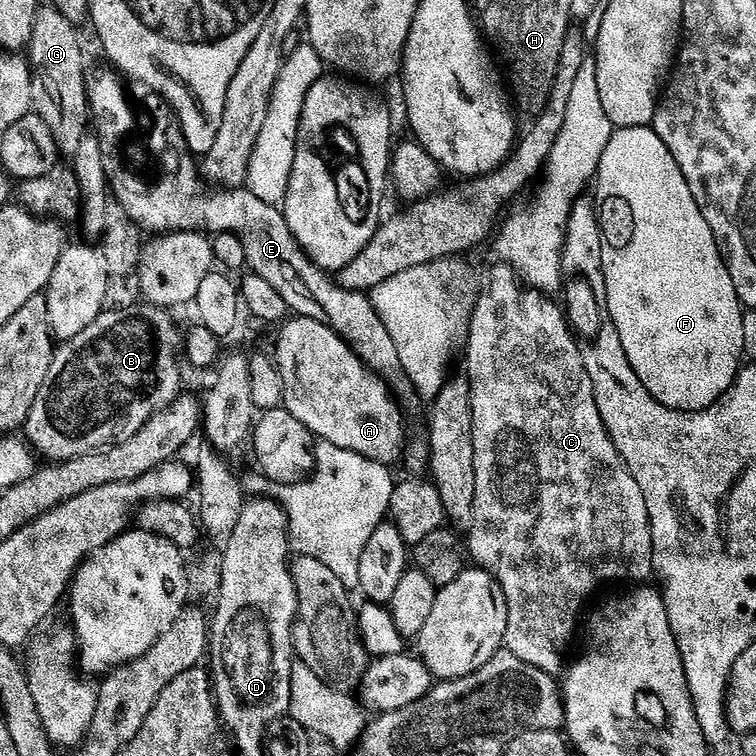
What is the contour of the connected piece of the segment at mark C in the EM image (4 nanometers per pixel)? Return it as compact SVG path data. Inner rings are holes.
M496 266L488 276L488 285L479 289L474 300L472 321L468 323L468 369L466 375L470 386L472 403L472 429L474 430L474 510L472 527L466 532L466 548L477 565L489 572L500 583L502 594L506 598L508 621L504 635L504 648L514 658L522 658L530 666L542 670L554 677L561 675L564 664L564 651L576 632L576 623L580 620L580 611L584 603L599 590L603 584L616 584L619 580L648 582L653 579L652 567L652 527L648 521L646 498L628 473L628 467L614 446L602 418L598 414L598 402L594 398L594 386L590 374L584 365L584 354L572 328L569 327L565 311L545 293L525 286L513 268Z

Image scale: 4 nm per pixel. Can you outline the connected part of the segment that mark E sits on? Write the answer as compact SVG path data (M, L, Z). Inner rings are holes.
M96 68L93 72L91 69L87 73L88 111L94 121L94 134L102 146L102 162L106 162L106 178L111 195L126 210L129 218L145 233L234 233L246 250L246 265L250 272L270 282L285 299L289 310L296 316L305 316L314 322L322 322L322 326L330 326L330 330L343 336L351 345L364 367L371 368L377 376L381 376L401 401L413 399L414 389L402 366L402 358L398 358L398 346L394 346L394 338L390 338L386 322L378 318L371 295L346 290L323 268L318 267L296 241L296 235L290 230L288 220L277 205L262 202L260 196L249 192L244 186L204 192L206 184L197 162L186 162L186 174L182 182L165 182L162 178L153 181L148 174L140 177L140 157L136 154L127 156L130 141L120 125L125 119L128 94L127 91L120 89L119 92L116 89L117 73L108 68Z

